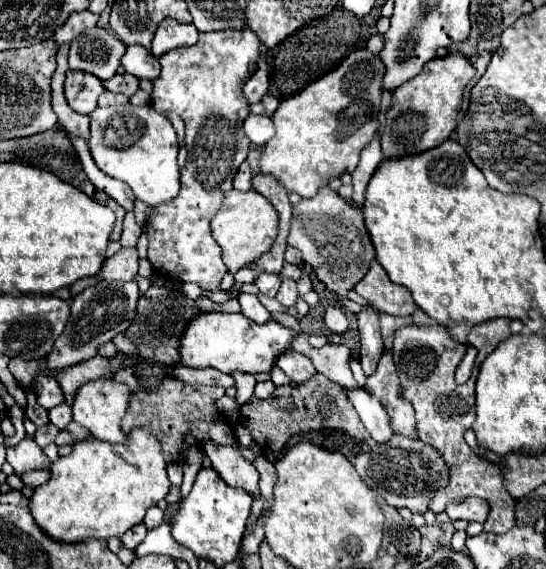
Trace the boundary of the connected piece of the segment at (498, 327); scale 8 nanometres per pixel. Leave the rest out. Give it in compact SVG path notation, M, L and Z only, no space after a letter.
M498 317L484 321L480 325L474 325L468 333L468 343L478 349L476 367L468 383L456 385L454 383L454 369L464 355L466 347L458 343L450 329L442 325L408 325L394 333L394 347L392 357L396 363L396 369L400 373L400 383L404 387L406 399L414 405L416 411L416 433L420 441L434 445L448 461L450 465L450 485L434 495L434 501L430 503L430 509L434 513L444 511L444 507L450 501L464 499L464 497L480 497L490 501L490 517L484 523L484 531L488 533L506 533L510 527L514 527L514 499L510 497L508 489L504 487L504 477L500 473L500 467L482 459L476 451L472 451L464 441L464 431L472 427L476 419L476 407L474 407L474 383L480 363L488 353L494 351L494 347L508 339L510 333L510 319Z

